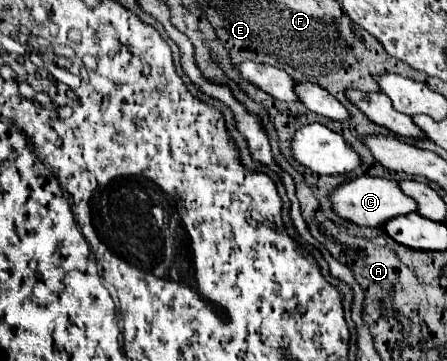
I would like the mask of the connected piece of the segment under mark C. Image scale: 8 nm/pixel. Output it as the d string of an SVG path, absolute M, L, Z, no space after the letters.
M360 175L350 181L344 181L328 195L328 199L338 217L342 217L350 223L356 223L360 227L380 227L382 223L386 223L386 219L392 219L394 215L406 215L416 209L414 201L410 197L402 195L396 181L378 179L378 177L370 177L370 175Z

